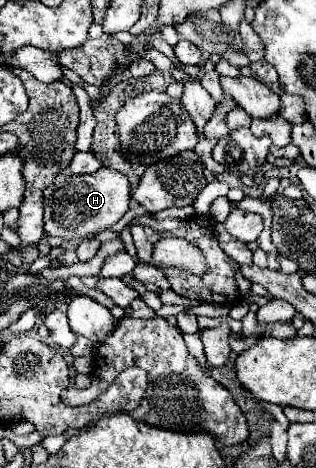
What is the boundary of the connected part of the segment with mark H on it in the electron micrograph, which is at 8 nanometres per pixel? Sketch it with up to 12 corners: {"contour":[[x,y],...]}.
{"contour":[[61,172],[43,190],[43,230],[93,238],[129,208],[129,180]]}

